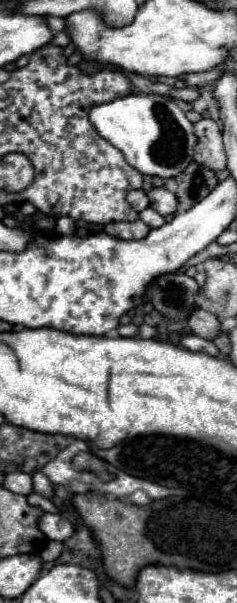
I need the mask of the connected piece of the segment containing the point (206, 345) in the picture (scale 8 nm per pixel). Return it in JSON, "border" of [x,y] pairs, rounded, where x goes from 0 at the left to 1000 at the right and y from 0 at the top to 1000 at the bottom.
{"border":[[[831,556],[764,559],[764,575],[797,579],[797,582],[857,582],[857,585],[899,589],[899,592],[924,589],[924,579],[882,562],[857,562],[857,559],[831,559]]]}

